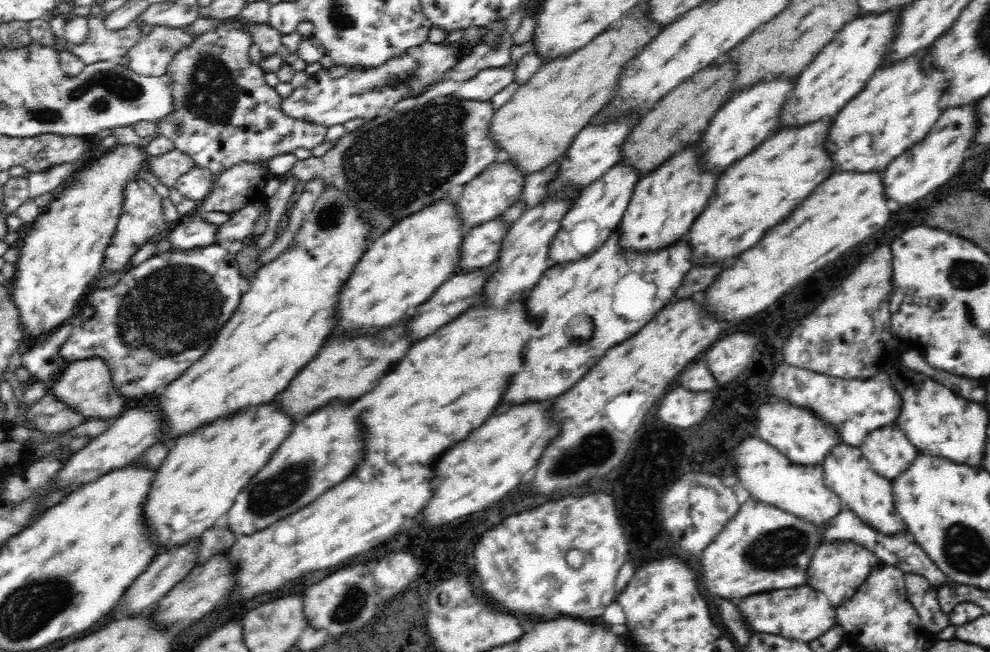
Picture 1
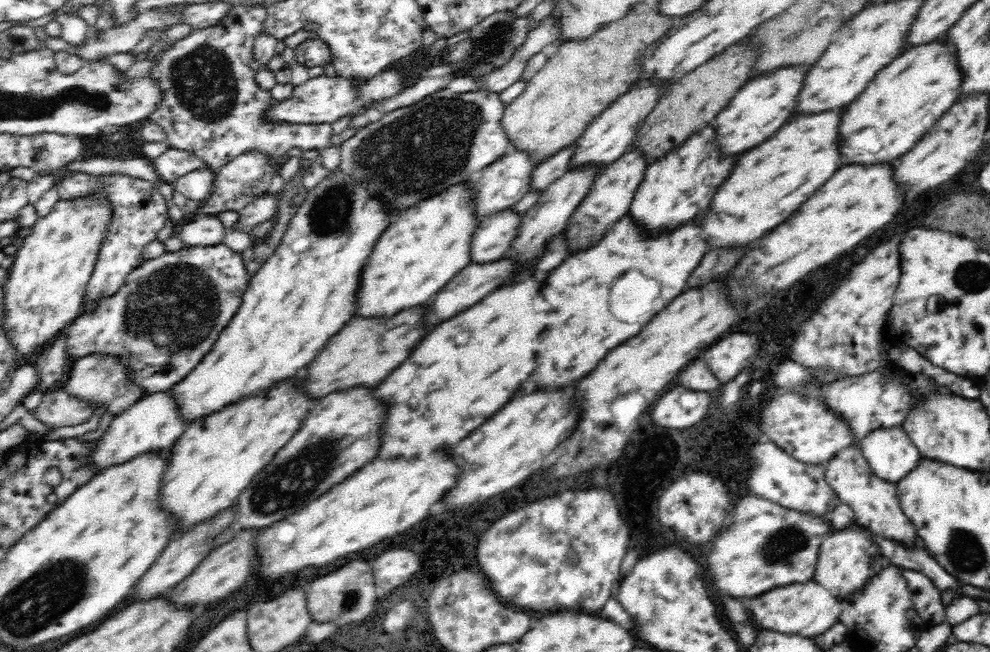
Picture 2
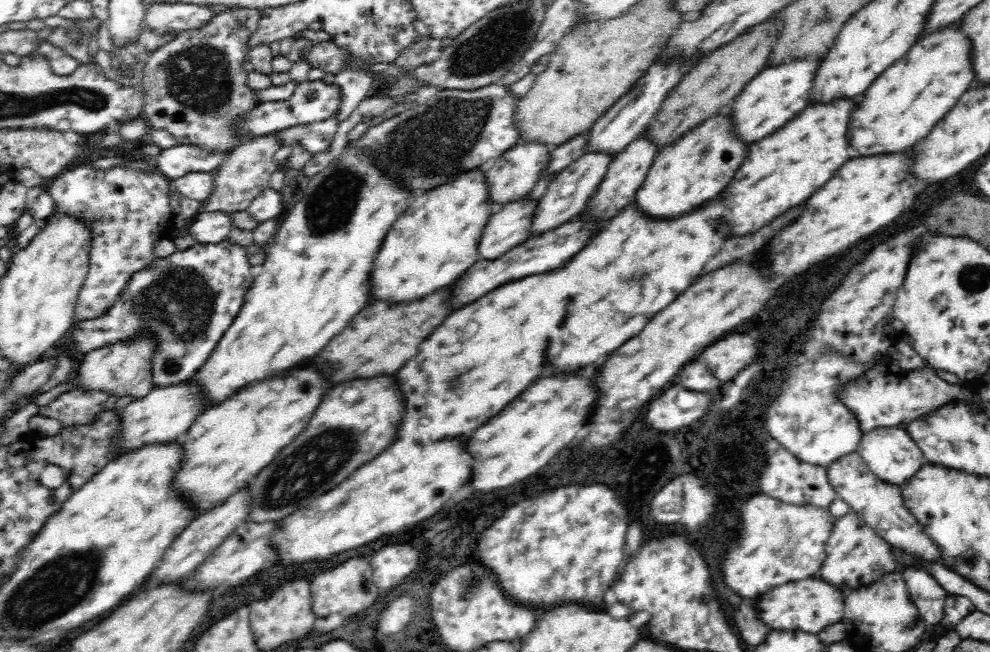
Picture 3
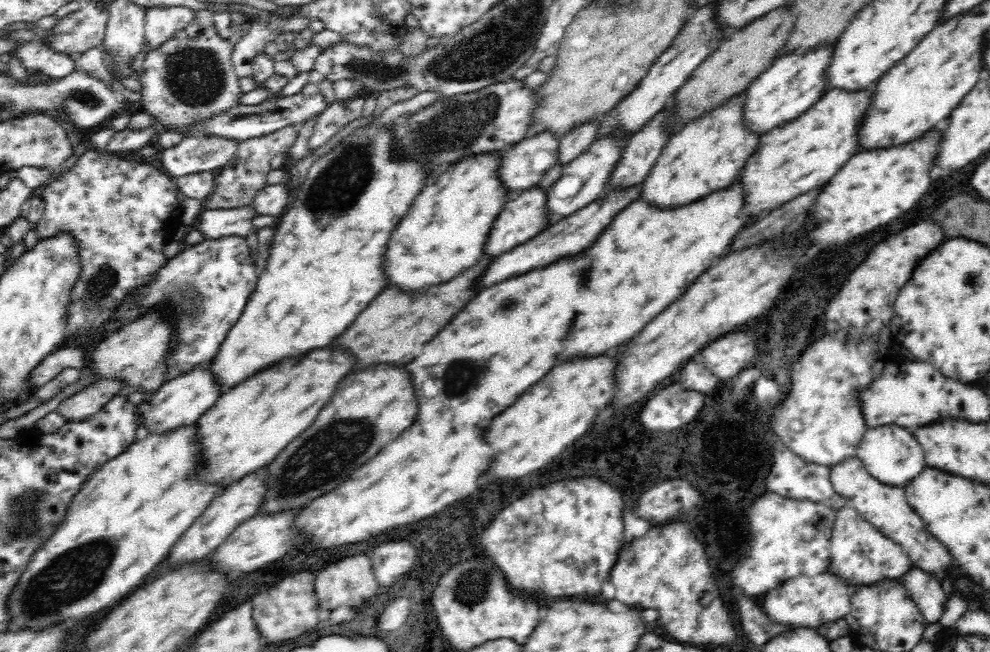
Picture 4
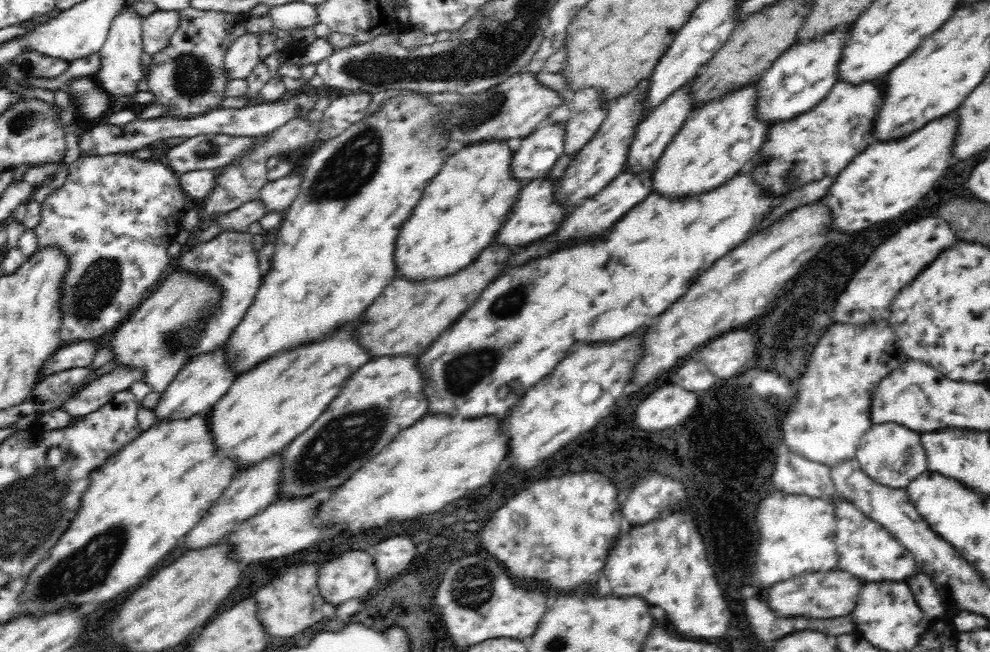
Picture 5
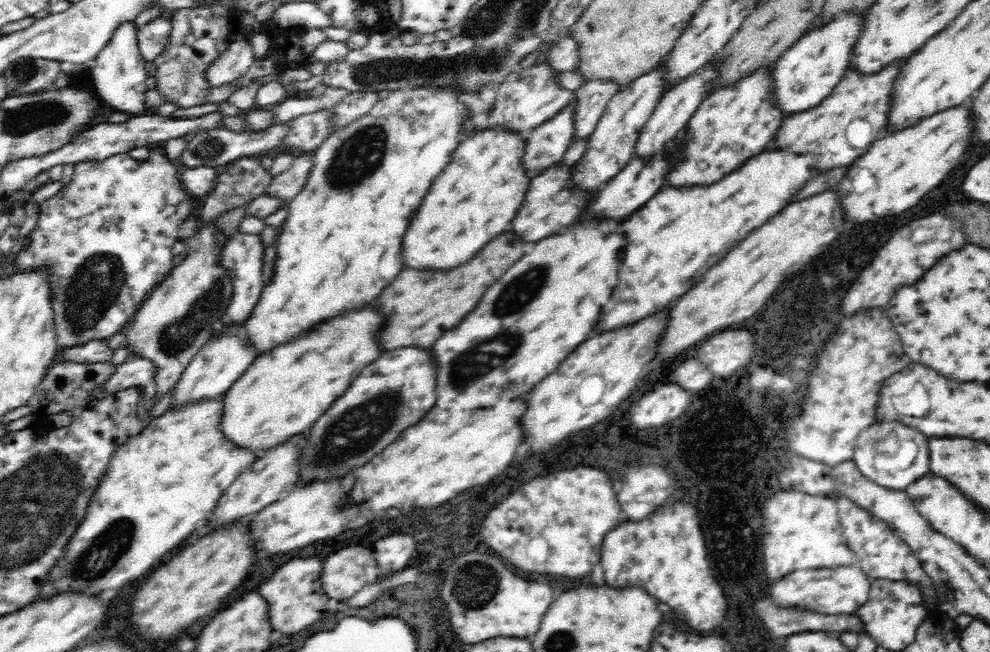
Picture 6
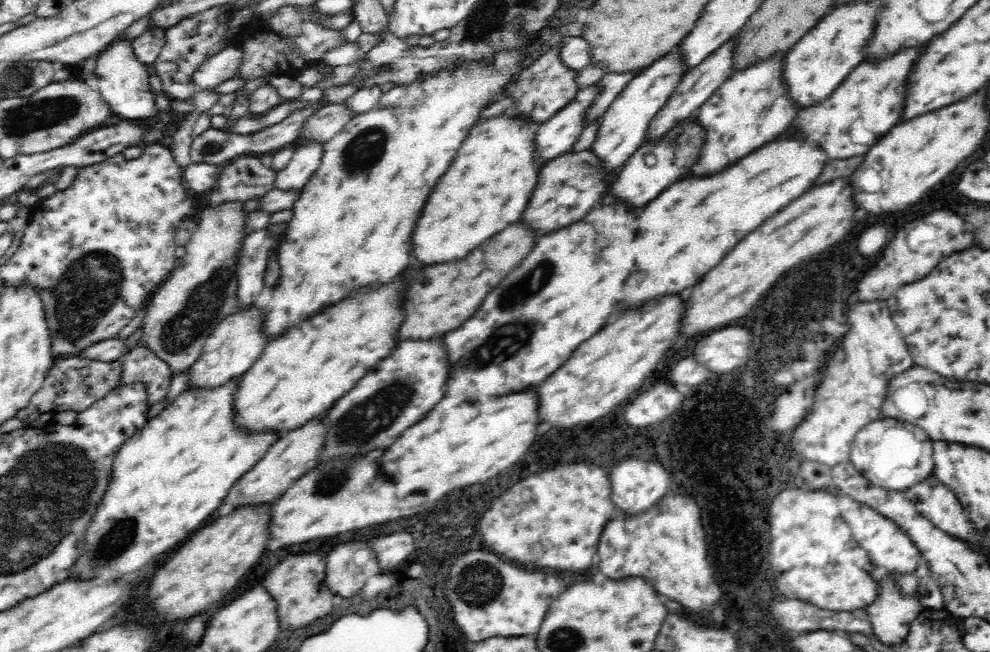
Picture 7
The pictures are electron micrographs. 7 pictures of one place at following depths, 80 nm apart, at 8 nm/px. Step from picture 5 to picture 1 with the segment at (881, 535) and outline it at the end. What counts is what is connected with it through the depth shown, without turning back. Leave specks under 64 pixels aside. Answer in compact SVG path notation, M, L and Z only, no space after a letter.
M842 539L822 540L810 560L808 585L816 587L816 589L828 595L830 601L839 606L844 599L850 598L864 580L870 576L870 572L874 568L882 566L882 563L883 561L876 556L874 551L870 551L868 547L854 541L854 539L847 541L842 541Z

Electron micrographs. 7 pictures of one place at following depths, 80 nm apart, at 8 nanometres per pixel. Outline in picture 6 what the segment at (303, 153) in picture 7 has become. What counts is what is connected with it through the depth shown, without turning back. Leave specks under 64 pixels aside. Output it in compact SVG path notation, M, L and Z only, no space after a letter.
M305 151L304 154L296 156L292 160L292 166L274 176L266 188L265 193L271 196L278 196L287 202L292 200L302 192L307 179L314 169L315 152Z

